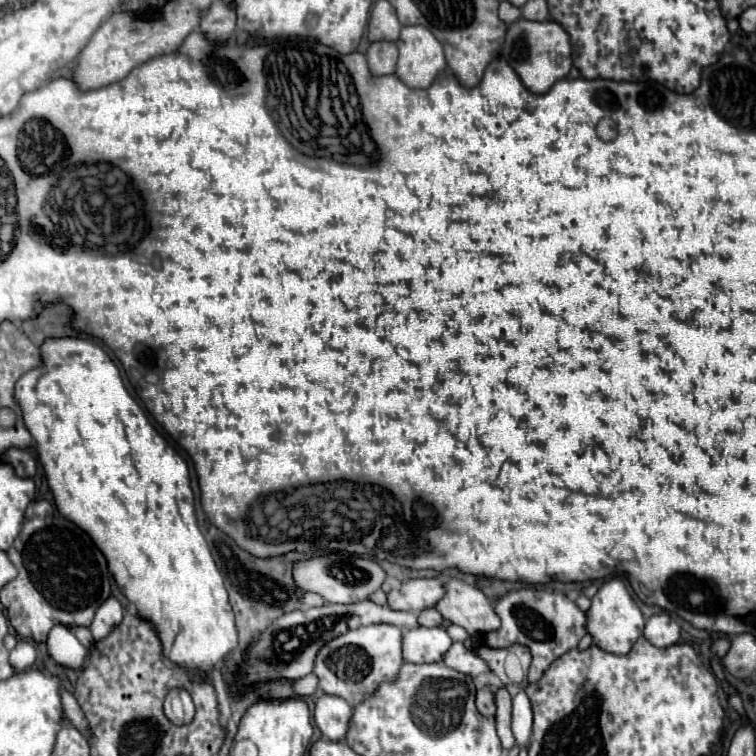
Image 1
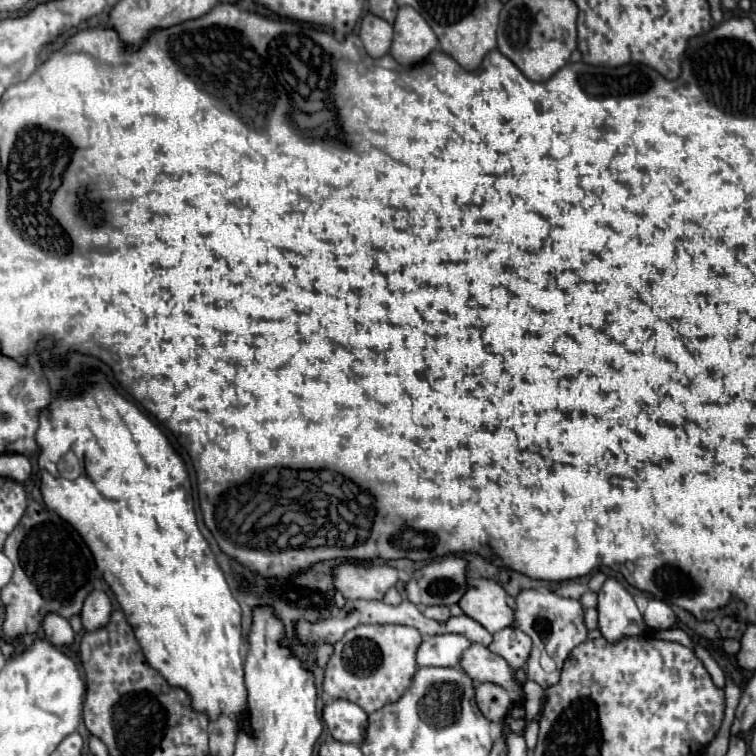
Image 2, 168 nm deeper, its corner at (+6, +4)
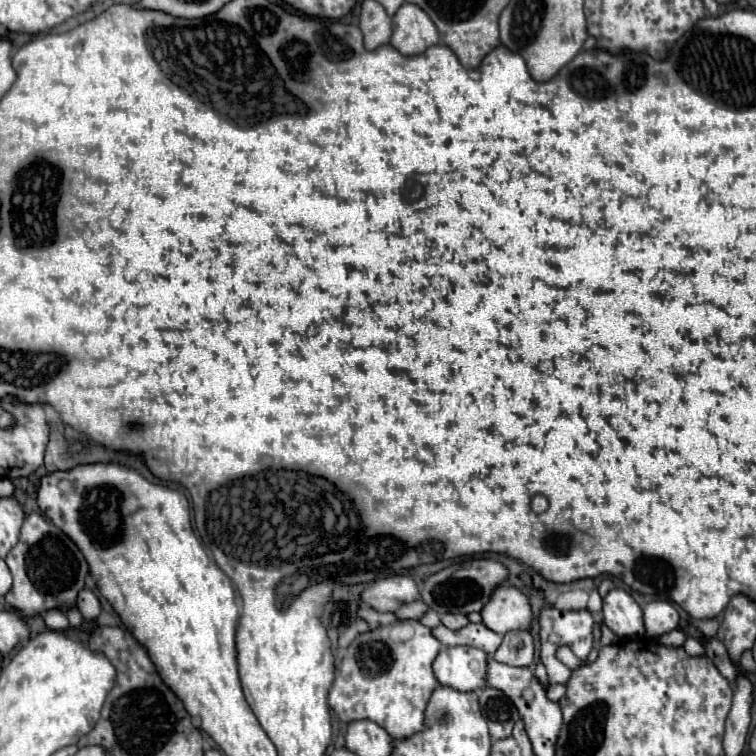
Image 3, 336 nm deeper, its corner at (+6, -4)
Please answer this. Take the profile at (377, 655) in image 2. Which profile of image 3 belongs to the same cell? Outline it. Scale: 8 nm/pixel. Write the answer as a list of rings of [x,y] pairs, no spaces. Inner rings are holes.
[[[403,620],[401,636],[395,636],[393,628],[393,624],[379,626],[359,634],[349,644],[329,690],[329,706],[337,712],[343,724],[367,718],[385,728],[393,738],[407,738],[423,730],[425,704],[431,692],[439,686],[431,662],[441,650],[441,644],[431,636],[431,630],[417,620]]]

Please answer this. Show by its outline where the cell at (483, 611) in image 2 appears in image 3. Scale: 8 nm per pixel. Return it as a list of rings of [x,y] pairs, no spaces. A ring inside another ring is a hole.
[[[497,586],[481,610],[483,624],[503,636],[511,630],[523,630],[531,624],[531,608],[525,594],[513,586]]]

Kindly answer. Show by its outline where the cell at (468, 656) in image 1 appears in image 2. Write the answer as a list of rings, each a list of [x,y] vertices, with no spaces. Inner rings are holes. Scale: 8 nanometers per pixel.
[[[473,644],[461,658],[461,668],[475,680],[475,682],[493,682],[503,686],[505,690],[515,690],[525,700],[523,686],[515,678],[515,670],[507,664],[505,658],[493,654],[487,646]]]

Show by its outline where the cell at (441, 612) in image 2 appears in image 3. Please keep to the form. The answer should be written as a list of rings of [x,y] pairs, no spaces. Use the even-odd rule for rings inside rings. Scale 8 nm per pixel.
[[[443,614],[443,616],[441,616],[441,624],[447,626],[447,628],[451,628],[451,630],[459,630],[459,628],[463,628],[465,624],[469,624],[469,620],[467,620],[467,616],[463,616],[463,614]]]

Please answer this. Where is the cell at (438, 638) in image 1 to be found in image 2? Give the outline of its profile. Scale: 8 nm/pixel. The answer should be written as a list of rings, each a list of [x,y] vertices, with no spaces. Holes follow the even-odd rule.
[[[461,634],[427,636],[417,652],[419,666],[459,666],[461,654],[471,646]]]

